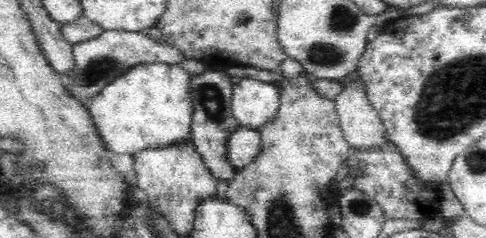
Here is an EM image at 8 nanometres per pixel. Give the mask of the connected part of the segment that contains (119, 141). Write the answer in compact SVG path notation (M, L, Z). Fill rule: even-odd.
M145 63L103 88L88 102L88 109L106 148L133 155L151 148L191 143L194 108L190 83L191 74L179 64Z

